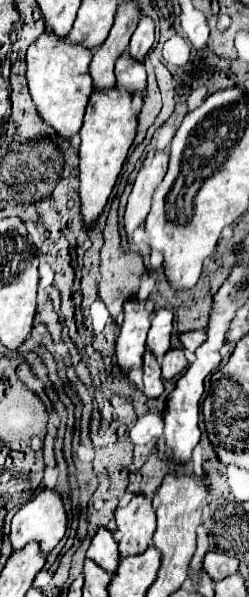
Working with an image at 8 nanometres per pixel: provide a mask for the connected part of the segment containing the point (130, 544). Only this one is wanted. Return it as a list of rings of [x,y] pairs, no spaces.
[[[143,493],[133,495],[125,507],[115,509],[115,521],[121,533],[121,559],[143,553],[155,533],[155,509],[151,497]]]

